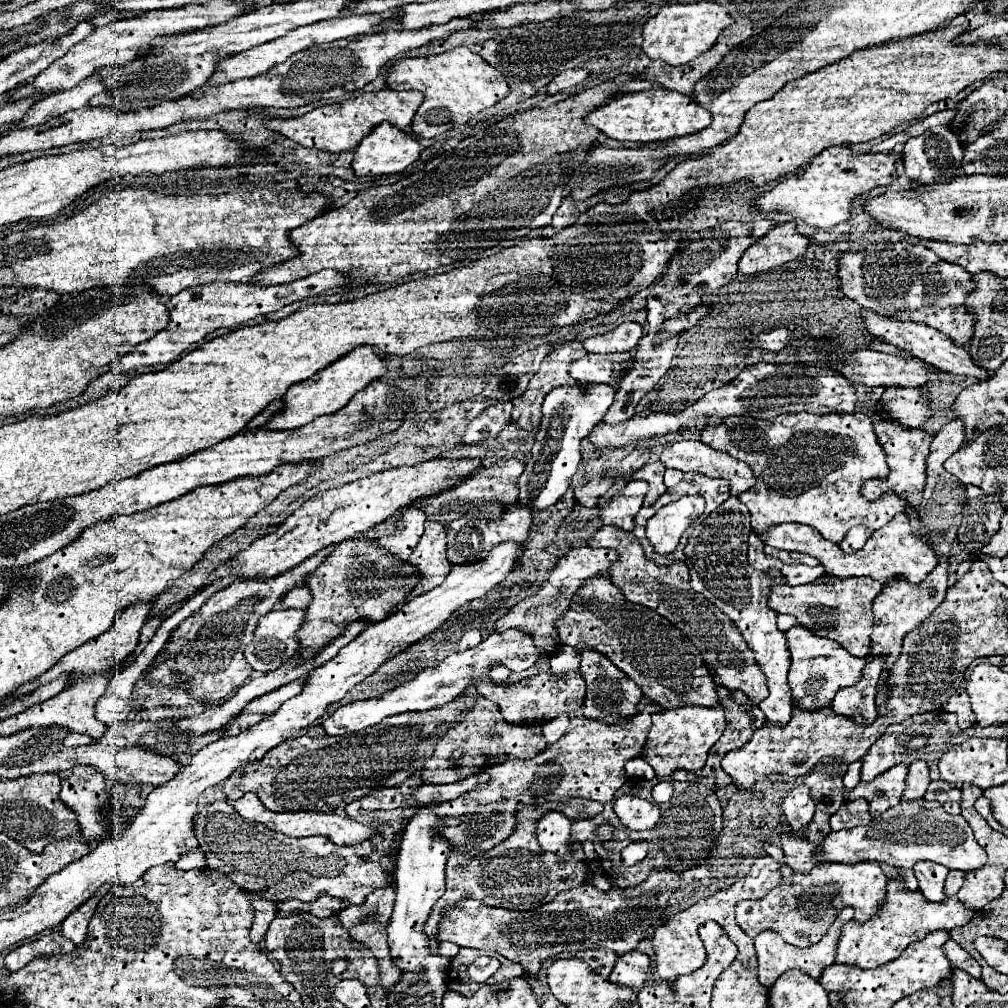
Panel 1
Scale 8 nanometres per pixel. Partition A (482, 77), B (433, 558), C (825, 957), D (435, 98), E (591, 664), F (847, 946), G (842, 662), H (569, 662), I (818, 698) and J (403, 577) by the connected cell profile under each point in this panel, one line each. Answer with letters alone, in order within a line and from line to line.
A D
B
C
E
F
G I
H
J

